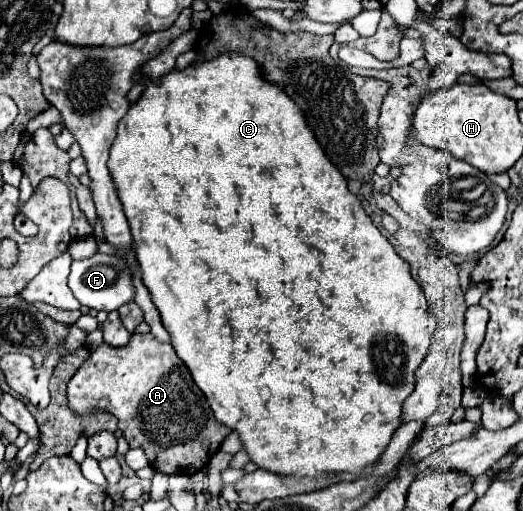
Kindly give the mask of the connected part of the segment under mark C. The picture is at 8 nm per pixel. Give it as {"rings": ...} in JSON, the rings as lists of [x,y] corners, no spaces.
{"rings":[[[234,52],[230,54],[224,54],[220,56],[218,60],[210,60],[208,64],[200,64],[200,66],[188,66],[184,72],[178,72],[178,70],[172,70],[170,74],[166,74],[162,78],[160,84],[154,84],[154,82],[146,82],[146,90],[144,94],[140,96],[140,100],[136,104],[132,104],[132,108],[128,110],[128,114],[124,116],[124,120],[120,120],[118,124],[118,138],[114,140],[112,148],[110,148],[110,160],[108,160],[108,168],[112,172],[112,178],[116,180],[116,190],[118,190],[118,196],[122,200],[122,206],[124,206],[124,214],[128,218],[128,224],[130,224],[130,230],[132,230],[132,236],[134,236],[134,244],[136,244],[136,260],[140,264],[140,270],[142,270],[142,282],[144,286],[150,290],[152,294],[152,302],[156,304],[156,308],[160,310],[160,316],[162,316],[162,324],[166,326],[168,334],[170,334],[170,344],[172,348],[176,350],[178,358],[188,366],[196,386],[204,392],[212,412],[214,412],[214,418],[228,426],[230,430],[234,430],[240,440],[242,440],[242,446],[246,450],[246,454],[250,456],[250,460],[258,466],[258,468],[264,468],[272,474],[278,474],[278,476],[294,476],[294,478],[316,478],[318,474],[362,474],[362,470],[370,464],[374,464],[382,452],[386,450],[388,446],[388,440],[392,438],[392,434],[402,426],[404,418],[402,418],[402,404],[404,400],[414,392],[414,386],[416,386],[416,376],[414,372],[418,370],[418,366],[422,364],[426,352],[428,352],[428,346],[430,346],[430,328],[434,324],[434,314],[428,312],[428,304],[426,304],[426,298],[424,298],[424,292],[420,288],[420,284],[412,278],[410,274],[410,264],[400,258],[394,250],[394,246],[390,244],[390,240],[386,236],[382,236],[382,232],[372,224],[370,216],[364,212],[360,200],[348,190],[346,186],[346,178],[340,174],[340,170],[324,156],[324,150],[320,148],[320,144],[316,144],[316,138],[312,136],[312,130],[308,128],[300,108],[296,108],[296,104],[292,104],[292,100],[288,100],[288,96],[278,88],[278,86],[272,86],[268,82],[264,82],[260,78],[260,70],[256,68],[256,62],[252,58],[244,58],[244,56],[236,56]]]}

